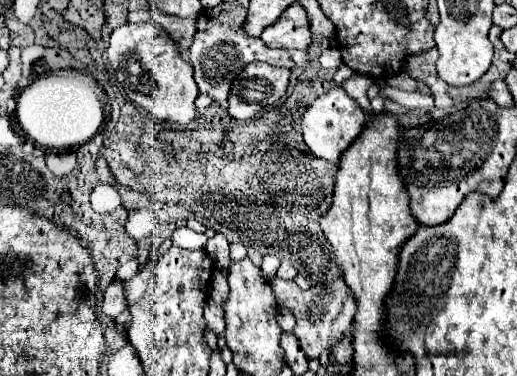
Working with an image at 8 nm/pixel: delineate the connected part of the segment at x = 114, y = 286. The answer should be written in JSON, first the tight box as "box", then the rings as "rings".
{"box":[102,280,128,318],"rings":[[[114,280],[106,292],[104,292],[104,302],[102,302],[102,312],[110,318],[116,318],[120,312],[128,308],[126,294],[124,294],[124,284],[120,280]]]}

